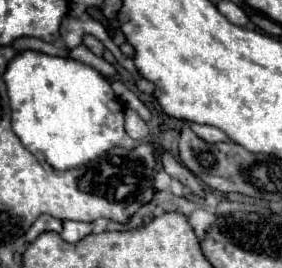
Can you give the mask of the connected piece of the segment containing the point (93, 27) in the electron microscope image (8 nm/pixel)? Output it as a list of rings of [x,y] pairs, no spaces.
[[[67,16],[67,18],[63,20],[63,24],[61,24],[61,38],[63,38],[63,42],[65,42],[69,48],[79,46],[79,44],[83,42],[83,36],[85,36],[85,34],[97,36],[97,38],[103,42],[105,48],[111,51],[113,56],[117,58],[117,62],[119,62],[125,70],[137,72],[133,60],[129,60],[125,54],[121,54],[120,48],[116,46],[110,35],[107,34],[107,30],[103,28],[103,24],[99,24],[99,22],[93,20],[93,18],[89,18],[89,20],[79,20],[79,18]]]

